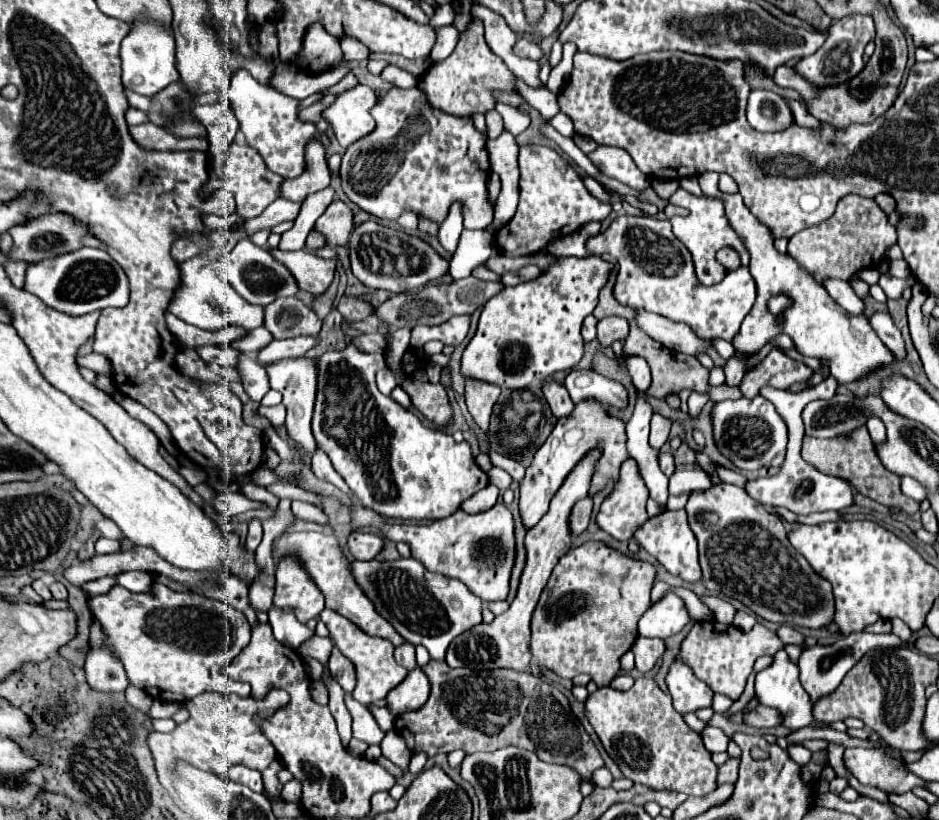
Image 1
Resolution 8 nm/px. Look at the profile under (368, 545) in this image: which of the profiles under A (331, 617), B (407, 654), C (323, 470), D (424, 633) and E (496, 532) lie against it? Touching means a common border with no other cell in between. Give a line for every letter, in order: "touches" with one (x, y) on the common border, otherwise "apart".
A: apart
B: apart
C: apart
D: touches (366, 558)
E: touches (371, 529)

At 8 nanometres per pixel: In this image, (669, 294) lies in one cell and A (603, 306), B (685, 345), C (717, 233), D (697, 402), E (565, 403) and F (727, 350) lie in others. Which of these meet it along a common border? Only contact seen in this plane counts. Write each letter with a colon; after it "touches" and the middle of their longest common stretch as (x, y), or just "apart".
A: touches (616, 279)
B: touches (673, 321)
C: touches (692, 259)
D: apart
E: apart
F: touches (721, 338)

